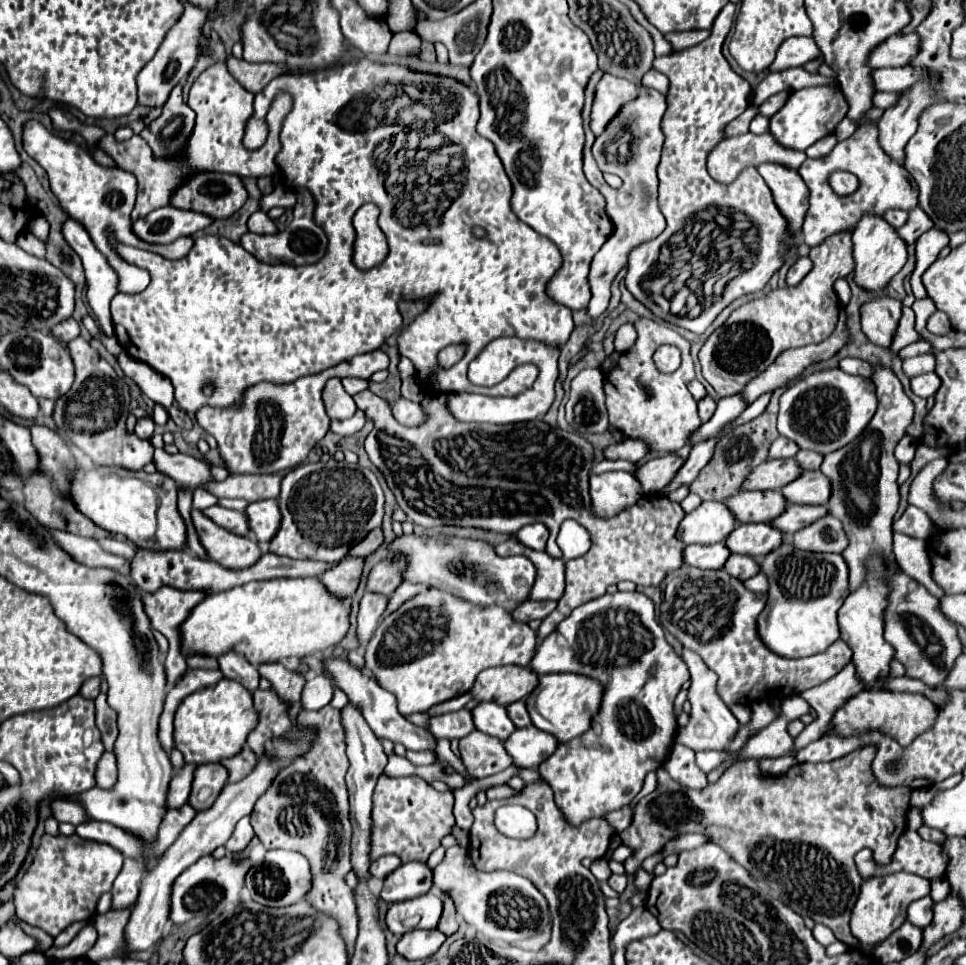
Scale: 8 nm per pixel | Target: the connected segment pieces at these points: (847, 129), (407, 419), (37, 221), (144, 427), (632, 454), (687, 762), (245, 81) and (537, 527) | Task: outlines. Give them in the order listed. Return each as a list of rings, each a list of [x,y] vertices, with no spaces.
[[[844,118],[844,122],[840,122],[840,126],[838,126],[838,130],[835,130],[834,135],[838,142],[840,142],[852,136],[852,134],[854,134],[854,130],[856,130],[854,122],[850,122],[848,118]]]
[[[400,398],[394,404],[394,418],[402,424],[402,426],[420,426],[422,422],[426,422],[426,412],[422,408],[422,404]]]
[[[34,216],[34,220],[30,222],[30,232],[36,236],[36,238],[40,238],[40,240],[48,240],[48,230],[50,230],[50,226],[48,226],[48,222],[46,222],[46,218],[44,216]]]
[[[140,418],[138,424],[136,424],[136,428],[134,428],[134,432],[136,432],[138,438],[150,440],[150,436],[152,436],[152,432],[154,432],[154,422],[152,422],[152,418]]]
[[[624,438],[620,444],[612,444],[606,448],[606,458],[624,458],[630,462],[640,462],[650,452],[648,442],[636,438]]]
[[[672,745],[670,758],[664,762],[664,768],[676,782],[680,782],[686,788],[702,790],[708,785],[706,774],[696,764],[695,752],[684,745]]]
[[[230,56],[226,64],[230,74],[252,94],[262,92],[272,78],[286,70],[282,64],[248,64],[246,60],[238,60],[234,56]]]
[[[528,524],[524,528],[520,528],[516,534],[516,540],[528,548],[534,550],[544,550],[546,540],[548,540],[548,530],[542,524]]]

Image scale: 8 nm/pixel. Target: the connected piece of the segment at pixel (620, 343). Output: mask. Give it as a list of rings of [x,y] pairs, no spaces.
[[[622,324],[616,332],[616,338],[614,338],[614,346],[616,346],[616,352],[622,354],[626,350],[632,348],[632,344],[636,342],[636,330],[632,324]]]

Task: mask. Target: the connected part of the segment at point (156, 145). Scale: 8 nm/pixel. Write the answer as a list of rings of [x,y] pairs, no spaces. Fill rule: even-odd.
[[[176,86],[162,108],[162,114],[152,120],[140,136],[150,144],[154,154],[170,156],[182,150],[186,136],[190,136],[194,126],[194,116],[194,110],[182,100],[182,88]]]

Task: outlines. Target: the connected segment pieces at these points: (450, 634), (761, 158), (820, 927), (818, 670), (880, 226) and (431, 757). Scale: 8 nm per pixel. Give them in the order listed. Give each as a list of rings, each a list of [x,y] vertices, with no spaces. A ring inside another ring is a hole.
[[[428,588],[426,592],[406,600],[398,610],[388,614],[376,628],[372,640],[366,646],[366,668],[374,674],[378,684],[392,692],[398,700],[398,710],[402,716],[414,712],[426,712],[434,704],[446,702],[468,692],[476,676],[490,666],[528,666],[536,652],[536,632],[524,622],[516,622],[510,610],[502,606],[476,606],[464,598],[458,598],[450,592]]]
[[[746,132],[746,134],[734,136],[734,138],[722,140],[722,142],[712,150],[712,154],[708,156],[708,172],[710,172],[710,176],[715,180],[728,184],[737,178],[738,170],[742,170],[742,168],[746,168],[746,166],[760,166],[762,162],[778,162],[778,164],[782,164],[782,166],[798,168],[804,160],[806,160],[806,154],[804,154],[804,152],[784,148],[784,146],[778,144],[770,134],[760,134],[760,136],[758,136],[758,134]]]
[[[816,924],[812,932],[814,932],[814,938],[816,938],[816,940],[818,940],[822,946],[828,946],[828,944],[836,942],[834,932],[832,932],[828,926],[824,926],[824,924]]]
[[[684,564],[682,568],[668,572],[660,588],[660,624],[718,674],[718,694],[728,706],[800,694],[802,690],[830,680],[852,660],[852,650],[842,640],[836,640],[826,652],[796,660],[768,650],[760,640],[756,624],[768,594],[748,592],[738,578],[732,578],[724,570],[702,570]]]
[[[866,214],[866,218],[862,218],[862,222],[858,222],[858,226],[852,234],[852,242],[854,242],[854,260],[856,260],[854,282],[868,292],[882,292],[888,286],[888,282],[906,264],[906,256],[908,256],[906,242],[902,242],[902,238],[898,238],[896,230],[890,228],[890,224],[884,222],[884,218],[872,218],[870,214]]]
[[[430,750],[423,752],[407,751],[406,758],[408,758],[414,766],[429,765],[436,761],[435,754]]]

